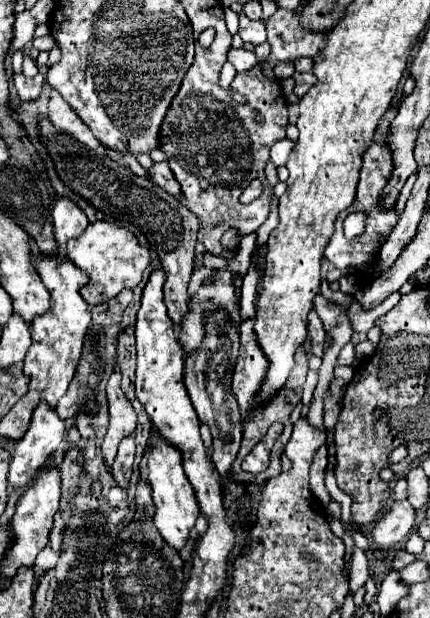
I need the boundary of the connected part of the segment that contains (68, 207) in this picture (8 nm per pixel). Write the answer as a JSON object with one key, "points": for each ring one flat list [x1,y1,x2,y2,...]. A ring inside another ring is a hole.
{"points":[[61,197,55,201,51,217,53,217,53,233,59,247,65,247,69,239,79,237,89,225,89,219,83,213,83,209,75,205,69,197]]}

